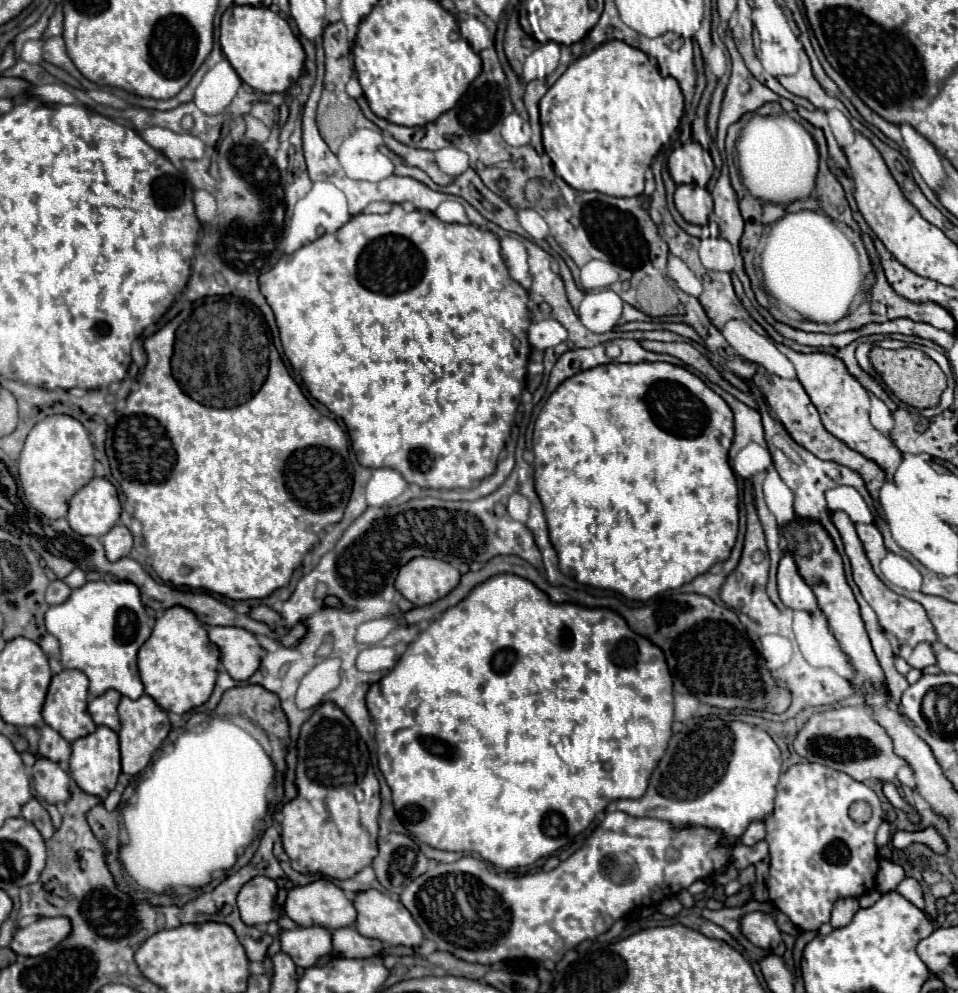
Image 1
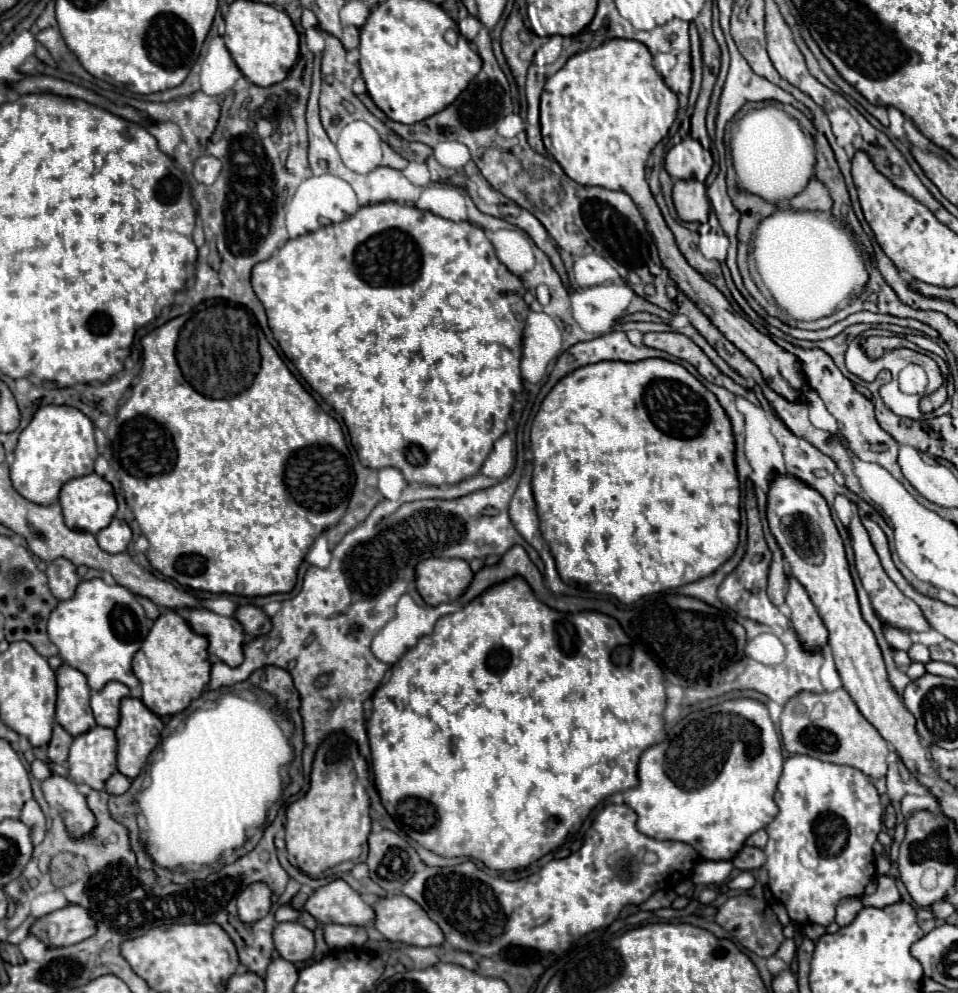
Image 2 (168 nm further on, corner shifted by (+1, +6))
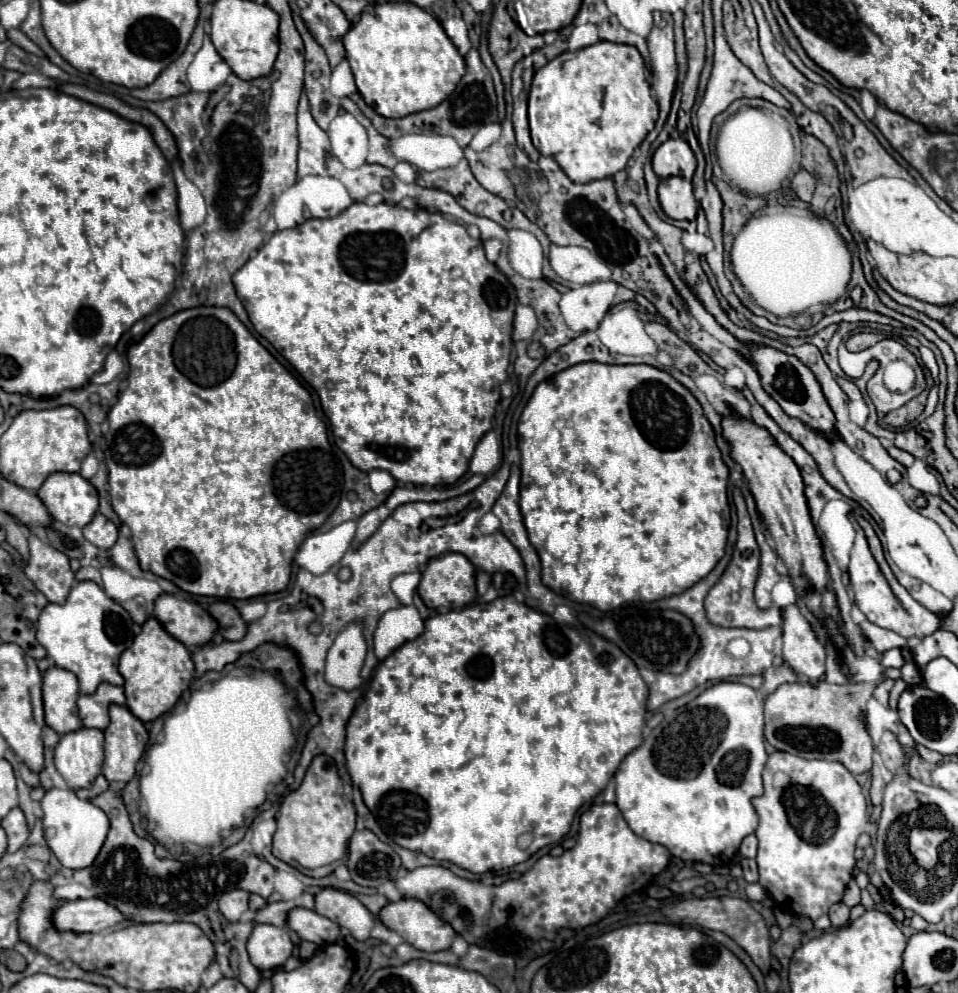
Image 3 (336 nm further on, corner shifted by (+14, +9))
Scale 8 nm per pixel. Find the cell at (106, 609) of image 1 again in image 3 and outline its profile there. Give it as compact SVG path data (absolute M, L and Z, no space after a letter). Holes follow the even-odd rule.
M79 581L63 605L49 603L37 629L37 641L47 649L47 655L57 667L63 667L77 675L81 693L93 693L101 683L123 685L123 677L117 671L119 655L131 645L133 621L129 613L93 581Z

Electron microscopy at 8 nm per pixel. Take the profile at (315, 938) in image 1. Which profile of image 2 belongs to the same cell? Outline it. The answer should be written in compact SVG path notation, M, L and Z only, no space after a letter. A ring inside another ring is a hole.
M282 922L274 928L274 946L288 962L308 960L314 952L314 934L300 922Z

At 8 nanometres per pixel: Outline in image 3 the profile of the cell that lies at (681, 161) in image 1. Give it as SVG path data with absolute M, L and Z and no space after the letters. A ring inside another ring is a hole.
M669 139L653 153L653 171L663 179L679 175L691 181L696 167L696 157L683 139Z

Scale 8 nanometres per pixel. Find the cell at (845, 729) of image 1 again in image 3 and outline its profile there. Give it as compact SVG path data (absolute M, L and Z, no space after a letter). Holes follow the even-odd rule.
M882 674L875 683L843 683L829 685L819 683L817 687L803 683L785 683L777 687L765 699L765 739L777 749L803 759L825 759L843 763L853 775L871 769L873 745L865 723L859 719L859 711L865 711L865 703L871 691L885 679Z

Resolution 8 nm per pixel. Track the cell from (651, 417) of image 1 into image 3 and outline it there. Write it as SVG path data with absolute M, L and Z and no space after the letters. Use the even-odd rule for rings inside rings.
M579 363L547 381L541 381L529 403L525 405L518 423L519 451L521 451L521 515L533 547L537 549L543 571L541 581L545 587L577 603L587 603L599 611L611 611L623 603L651 603L693 587L701 581L717 561L725 555L725 543L729 533L729 501L727 501L727 477L729 469L721 459L715 443L715 433L705 419L701 405L679 381L669 373L651 365L603 365L603 363Z

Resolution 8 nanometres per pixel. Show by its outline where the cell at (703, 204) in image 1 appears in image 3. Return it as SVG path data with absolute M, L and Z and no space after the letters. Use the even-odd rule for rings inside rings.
M681 177L661 179L659 183L659 203L667 217L693 221L697 215L697 199L693 197L691 181Z

